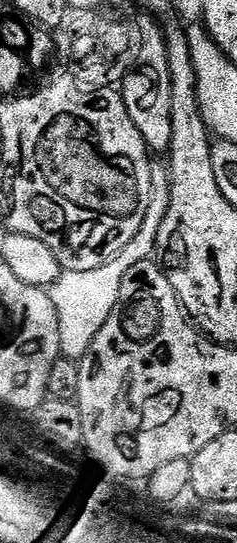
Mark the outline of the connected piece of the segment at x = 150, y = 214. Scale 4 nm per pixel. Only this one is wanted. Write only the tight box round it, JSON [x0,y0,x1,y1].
[47,165,169,351]

